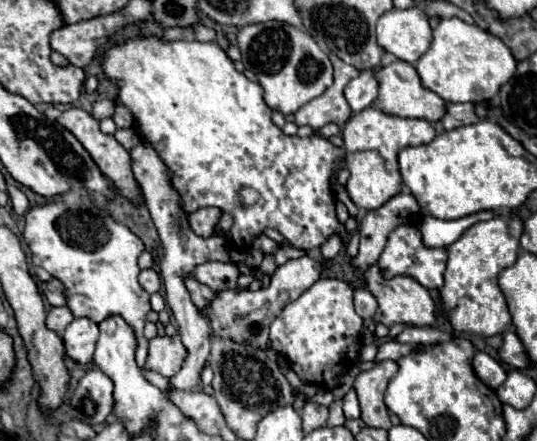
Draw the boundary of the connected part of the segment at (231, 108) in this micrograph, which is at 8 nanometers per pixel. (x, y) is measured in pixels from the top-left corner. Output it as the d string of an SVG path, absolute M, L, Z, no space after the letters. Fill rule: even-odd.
M137 36L137 38L129 38L121 44L113 44L109 46L103 56L101 56L101 68L103 68L103 74L107 76L107 80L111 80L115 86L117 86L117 98L115 98L115 104L119 106L125 106L133 118L135 118L135 128L139 132L139 136L149 142L159 158L165 162L165 166L169 168L171 172L171 186L173 190L179 194L181 198L181 206L187 214L199 210L199 208L207 208L207 206L215 206L215 208L221 208L225 212L229 212L235 220L233 228L225 234L229 246L233 248L247 248L251 246L251 240L261 234L265 228L275 228L279 230L289 242L291 246L295 248L301 248L301 250L313 250L313 248L319 248L331 234L339 232L343 236L343 240L349 238L347 232L343 232L343 226L339 224L337 216L335 216L335 196L331 192L331 176L337 170L343 168L345 164L345 150L343 148L337 148L333 146L329 140L325 138L319 138L319 136L309 136L309 138L299 138L299 136L285 136L271 120L271 114L273 110L265 104L263 100L263 88L257 84L257 82L251 82L247 80L241 72L235 70L233 62L227 58L227 54L221 50L221 46L217 42L197 42L197 40L161 40L157 36ZM243 198L243 202L247 204L235 204L235 200Z

